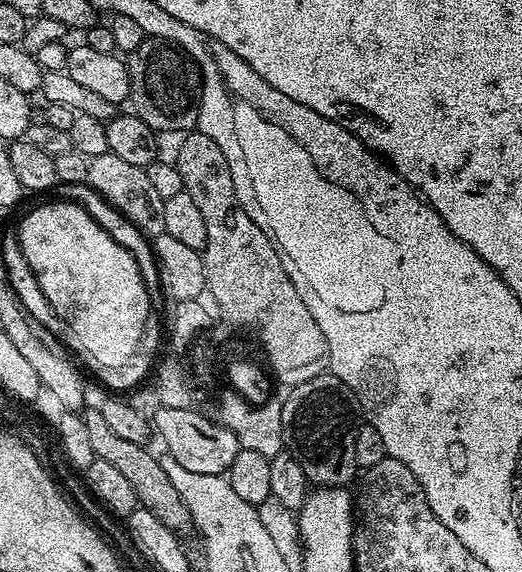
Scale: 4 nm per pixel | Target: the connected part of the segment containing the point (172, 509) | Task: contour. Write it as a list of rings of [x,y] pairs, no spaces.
[[[88,411],[83,413],[82,419],[86,430],[90,433],[90,442],[94,445],[96,459],[110,462],[126,477],[126,482],[130,482],[130,486],[134,486],[134,494],[139,507],[150,510],[150,514],[154,514],[154,518],[166,522],[166,526],[170,526],[170,530],[177,536],[187,538],[191,532],[193,535],[194,525],[190,510],[186,510],[186,502],[182,502],[182,494],[178,494],[178,490],[174,490],[166,470],[162,470],[159,459],[155,455],[152,457],[147,452],[149,449],[145,445],[118,438],[118,434],[114,434],[114,430],[110,430],[109,424],[103,420],[100,412]]]

